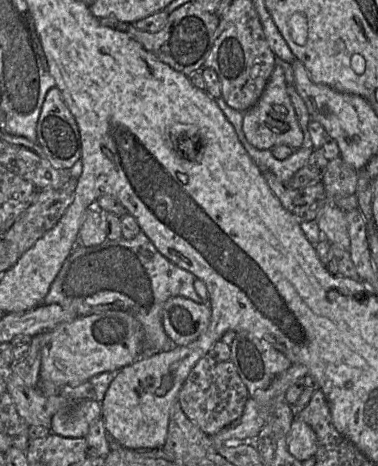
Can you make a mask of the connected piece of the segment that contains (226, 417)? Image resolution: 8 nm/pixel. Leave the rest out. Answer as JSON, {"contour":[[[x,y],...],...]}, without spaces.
{"contour":[[[209,354],[195,364],[178,394],[183,412],[209,436],[215,435],[238,419],[249,397],[248,389],[233,362],[216,361]]]}

